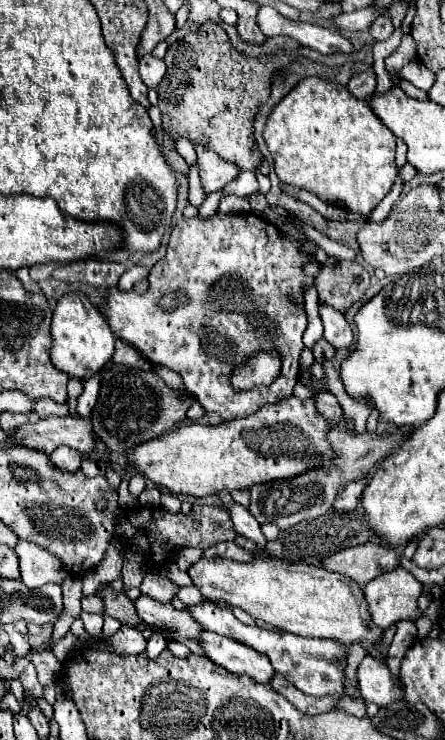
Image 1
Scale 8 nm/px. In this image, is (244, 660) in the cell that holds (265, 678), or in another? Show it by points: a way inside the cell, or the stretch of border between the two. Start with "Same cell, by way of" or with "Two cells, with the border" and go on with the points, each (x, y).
Same cell, by way of (253, 671)

